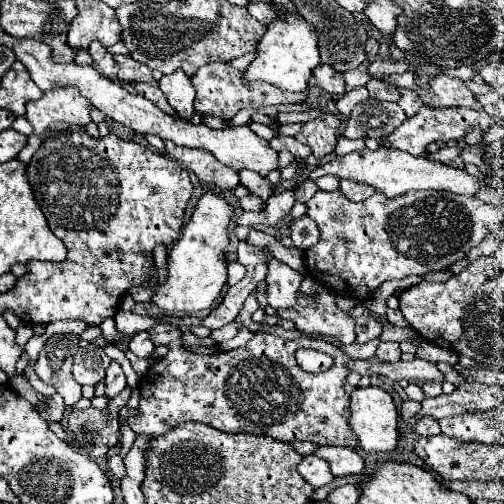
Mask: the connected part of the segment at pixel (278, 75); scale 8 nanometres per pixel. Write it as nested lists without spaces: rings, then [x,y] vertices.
[[[271,4],[271,6],[277,12],[277,18],[267,26],[267,32],[259,40],[259,44],[257,44],[259,56],[245,70],[245,78],[271,82],[271,84],[275,84],[283,90],[291,90],[291,92],[303,92],[309,86],[311,70],[321,64],[319,50],[317,50],[317,32],[301,14],[289,12],[279,4]]]

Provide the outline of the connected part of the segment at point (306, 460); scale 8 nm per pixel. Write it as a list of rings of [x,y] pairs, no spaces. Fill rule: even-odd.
[[[303,456],[303,460],[297,464],[297,472],[309,486],[325,486],[333,480],[331,470],[327,470],[327,462],[315,456]]]

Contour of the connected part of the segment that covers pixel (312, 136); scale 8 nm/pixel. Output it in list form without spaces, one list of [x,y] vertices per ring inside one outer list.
[[[323,114],[317,120],[305,122],[303,130],[295,136],[301,144],[307,144],[313,150],[313,156],[323,160],[335,150],[337,144],[337,128],[343,124],[339,116]]]

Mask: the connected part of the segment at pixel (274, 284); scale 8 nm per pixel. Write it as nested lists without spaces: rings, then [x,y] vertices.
[[[269,248],[263,252],[267,254],[267,302],[275,310],[287,308],[291,306],[291,302],[295,302],[295,290],[299,290],[303,276],[287,264],[279,262]]]

